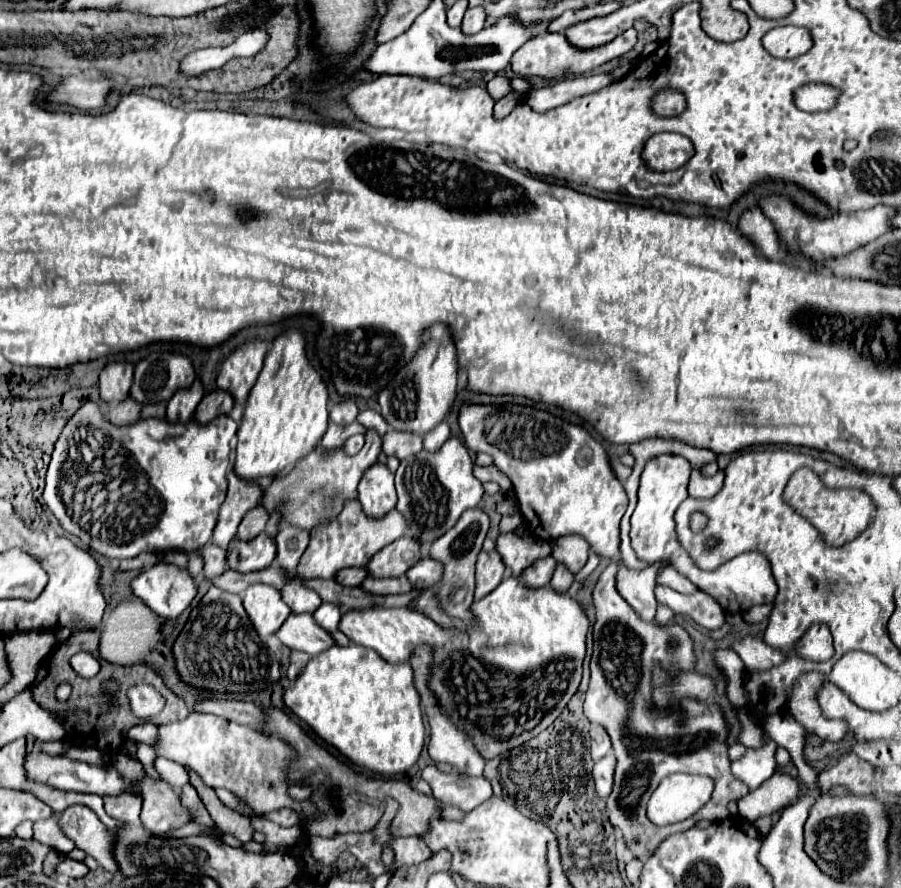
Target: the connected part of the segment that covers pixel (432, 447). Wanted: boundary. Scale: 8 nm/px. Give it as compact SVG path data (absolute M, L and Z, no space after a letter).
M446 422L438 424L432 432L428 432L424 436L424 450L426 452L438 452L438 448L442 448L442 444L448 440L448 436L450 436L448 424Z

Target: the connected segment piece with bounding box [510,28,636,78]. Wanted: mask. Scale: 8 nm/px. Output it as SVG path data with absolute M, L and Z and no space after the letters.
M628 28L624 34L620 34L618 38L614 38L610 44L604 44L600 48L594 48L594 50L578 50L574 46L570 46L566 42L566 36L564 34L558 34L558 32L544 32L540 36L534 36L530 38L528 42L524 42L512 56L510 60L510 68L514 74L518 76L546 76L546 78L554 78L554 76L560 76L560 74L568 74L568 72L586 72L586 70L592 70L616 56L622 56L624 52L628 52L632 46L636 44L636 30L634 28Z

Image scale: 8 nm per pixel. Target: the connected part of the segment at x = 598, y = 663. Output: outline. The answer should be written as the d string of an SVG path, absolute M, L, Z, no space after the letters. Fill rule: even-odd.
M614 562L600 574L592 598L596 608L596 624L592 630L594 654L590 660L590 686L586 690L584 716L590 722L604 726L616 756L614 788L608 798L608 822L620 830L622 840L634 858L648 860L648 856L656 852L666 836L688 830L702 818L726 818L726 804L734 798L746 796L748 788L730 772L730 760L726 756L726 720L718 706L682 700L680 710L668 710L662 716L652 708L650 670L656 662L670 672L694 668L688 632L674 622L670 628L660 628L654 622L640 620L616 590ZM676 772L710 776L714 780L712 798L702 810L696 812L696 816L678 824L656 826L644 814L646 804L660 780Z

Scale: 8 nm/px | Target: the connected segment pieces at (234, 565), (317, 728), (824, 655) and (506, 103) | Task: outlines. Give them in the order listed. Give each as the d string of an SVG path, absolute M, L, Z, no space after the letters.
M264 532L250 542L240 542L238 538L234 538L230 546L232 548L228 554L228 568L244 574L264 570L276 558L276 544Z
M350 644L348 648L332 646L330 650L314 656L308 666L298 674L294 684L284 692L284 704L304 720L324 742L340 750L352 764L366 768L372 774L404 774L410 770L424 746L426 728L420 710L420 696L412 686L410 664L388 664L374 650Z
M812 624L804 636L796 642L794 650L807 660L824 662L832 658L834 648L832 648L832 634L824 624Z
M512 92L512 94L504 96L502 100L498 100L498 102L496 102L496 106L494 106L494 116L496 116L496 118L504 118L506 114L510 114L510 110L516 106L516 102L518 102L520 98L522 98L520 94Z

